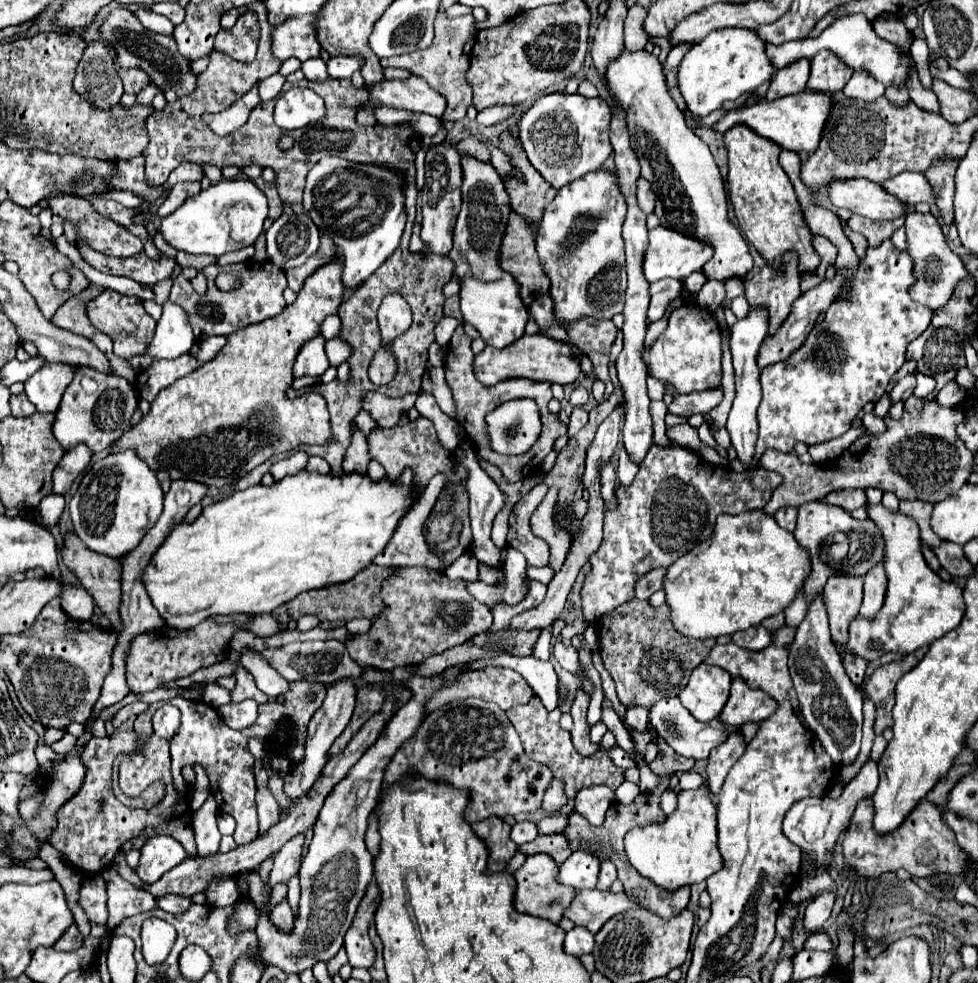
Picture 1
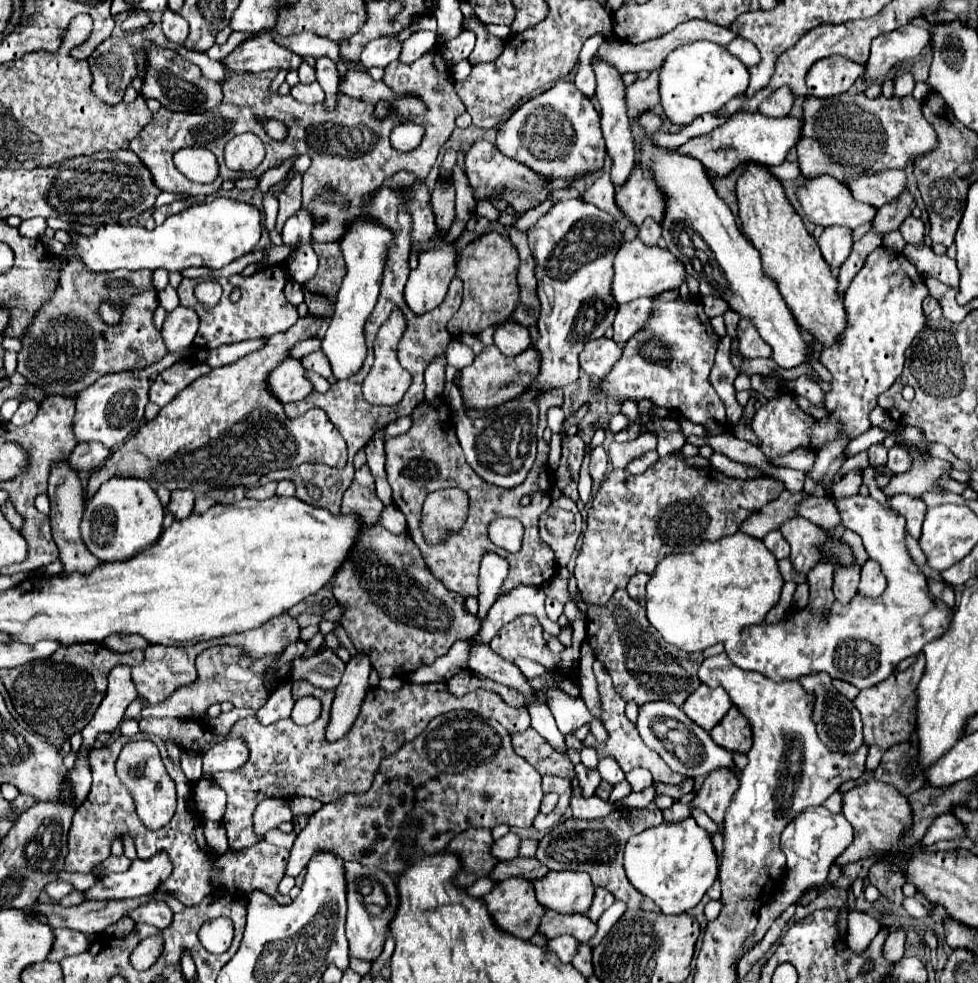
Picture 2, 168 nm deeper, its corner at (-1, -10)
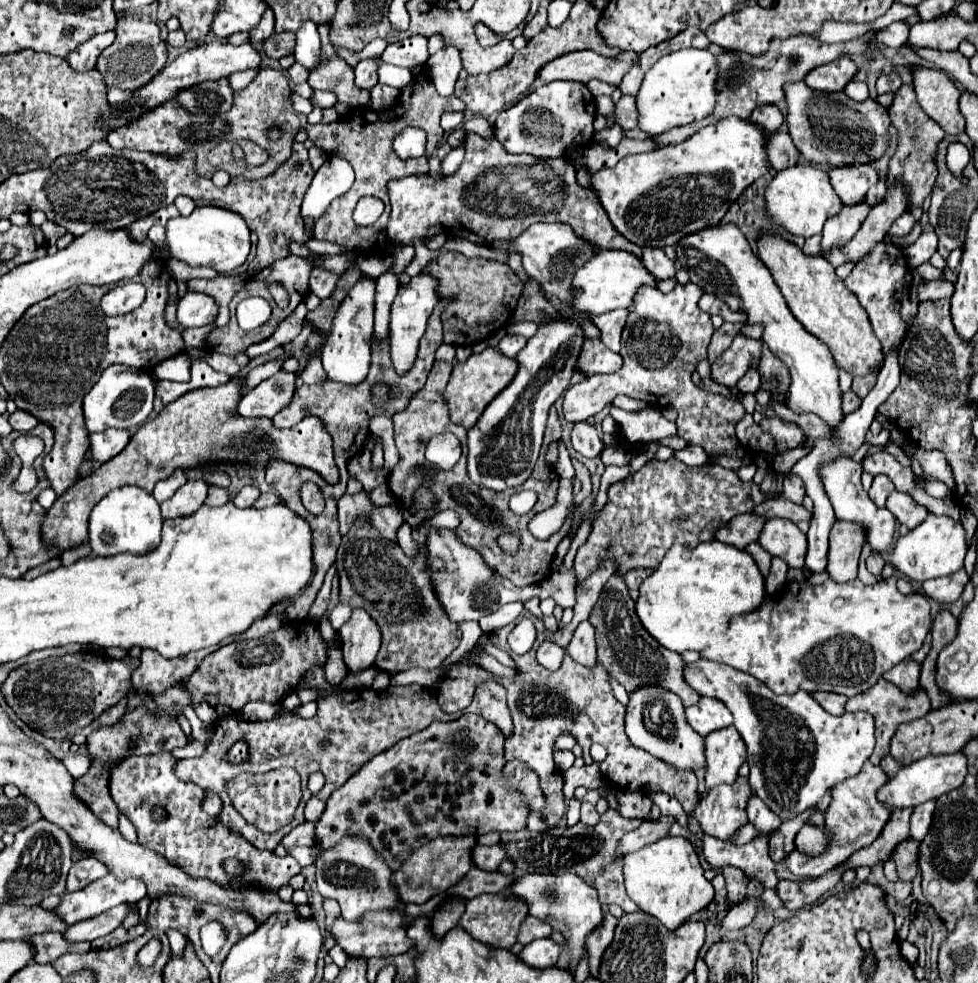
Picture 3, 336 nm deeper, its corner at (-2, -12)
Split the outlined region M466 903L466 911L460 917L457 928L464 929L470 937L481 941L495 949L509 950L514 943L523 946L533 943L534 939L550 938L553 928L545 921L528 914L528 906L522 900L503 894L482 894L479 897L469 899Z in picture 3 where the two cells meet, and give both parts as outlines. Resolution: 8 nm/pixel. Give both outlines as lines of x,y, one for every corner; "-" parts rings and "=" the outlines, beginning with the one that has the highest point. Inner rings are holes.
482,894
465,903
466,911
460,917
457,928
464,929
470,937
491,948
509,950
514,943
517,943
518,930
523,918
528,916
528,906
524,904
524,901
516,900
509,895
=
528,914
526,918
523,918
521,927
518,930
517,943
526,946
528,943
533,943
534,939
550,938
553,931
550,924

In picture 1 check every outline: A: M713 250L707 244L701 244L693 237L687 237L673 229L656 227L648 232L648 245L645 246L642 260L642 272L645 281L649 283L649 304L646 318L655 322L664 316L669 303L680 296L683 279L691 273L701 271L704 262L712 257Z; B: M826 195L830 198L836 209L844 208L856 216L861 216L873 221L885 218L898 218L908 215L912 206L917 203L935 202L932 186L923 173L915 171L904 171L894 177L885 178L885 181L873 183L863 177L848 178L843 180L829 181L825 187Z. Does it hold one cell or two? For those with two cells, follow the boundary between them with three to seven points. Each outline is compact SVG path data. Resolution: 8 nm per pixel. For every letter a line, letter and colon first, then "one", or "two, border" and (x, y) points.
A: two, border (682, 280), (664, 277), (649, 284)
B: two, border (880, 184), (879, 186), (884, 191), (889, 192), (901, 202), (911, 207)

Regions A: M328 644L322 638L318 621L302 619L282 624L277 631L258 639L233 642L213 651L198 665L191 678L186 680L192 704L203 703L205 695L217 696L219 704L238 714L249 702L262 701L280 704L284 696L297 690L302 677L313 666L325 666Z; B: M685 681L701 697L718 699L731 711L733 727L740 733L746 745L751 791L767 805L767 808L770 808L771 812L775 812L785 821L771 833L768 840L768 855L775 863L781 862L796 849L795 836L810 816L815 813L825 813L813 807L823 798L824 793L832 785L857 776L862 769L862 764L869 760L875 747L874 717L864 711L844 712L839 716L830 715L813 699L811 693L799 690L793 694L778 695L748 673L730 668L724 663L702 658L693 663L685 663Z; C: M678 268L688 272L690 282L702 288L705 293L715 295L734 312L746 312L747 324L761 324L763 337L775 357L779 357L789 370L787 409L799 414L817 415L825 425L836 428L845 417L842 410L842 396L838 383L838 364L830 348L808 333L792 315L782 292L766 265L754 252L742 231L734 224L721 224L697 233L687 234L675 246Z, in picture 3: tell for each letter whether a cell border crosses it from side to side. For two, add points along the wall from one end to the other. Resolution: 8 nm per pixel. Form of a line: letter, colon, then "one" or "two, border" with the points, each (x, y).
A: one
B: two, border (812, 807), (798, 814), (785, 821)
C: one

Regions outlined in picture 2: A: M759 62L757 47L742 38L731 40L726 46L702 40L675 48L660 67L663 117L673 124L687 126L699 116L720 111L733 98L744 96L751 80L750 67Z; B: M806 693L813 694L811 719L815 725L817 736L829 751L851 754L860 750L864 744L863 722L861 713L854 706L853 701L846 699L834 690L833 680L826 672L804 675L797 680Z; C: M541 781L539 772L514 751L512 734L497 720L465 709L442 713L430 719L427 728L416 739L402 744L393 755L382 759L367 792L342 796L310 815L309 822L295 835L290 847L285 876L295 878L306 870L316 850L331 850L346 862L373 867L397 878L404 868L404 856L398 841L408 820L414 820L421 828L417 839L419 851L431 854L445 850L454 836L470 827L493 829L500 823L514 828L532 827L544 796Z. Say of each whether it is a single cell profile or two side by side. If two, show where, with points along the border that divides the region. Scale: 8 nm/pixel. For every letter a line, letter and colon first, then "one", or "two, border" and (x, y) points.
A: two, border (726, 46), (725, 48), (730, 53), (749, 68)
B: one
C: one

